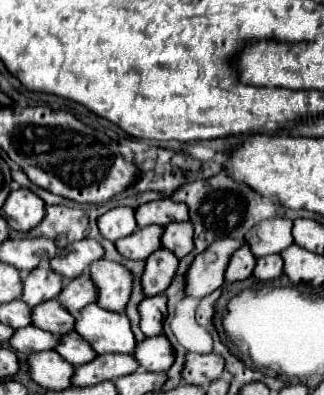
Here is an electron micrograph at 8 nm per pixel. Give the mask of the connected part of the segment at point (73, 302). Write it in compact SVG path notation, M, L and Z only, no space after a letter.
M82 273L80 277L76 277L64 285L64 289L60 291L60 295L56 299L60 305L64 305L64 309L68 309L72 315L76 315L84 305L96 301L96 287L90 281L88 273Z

